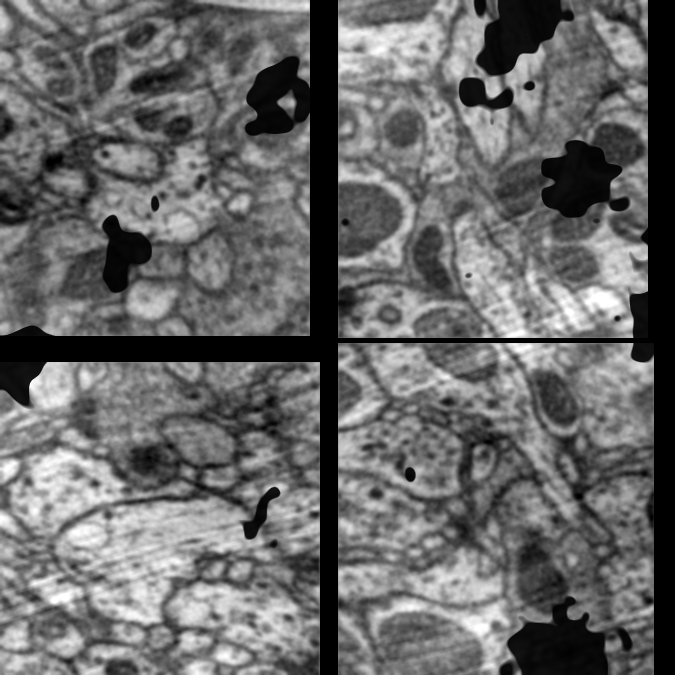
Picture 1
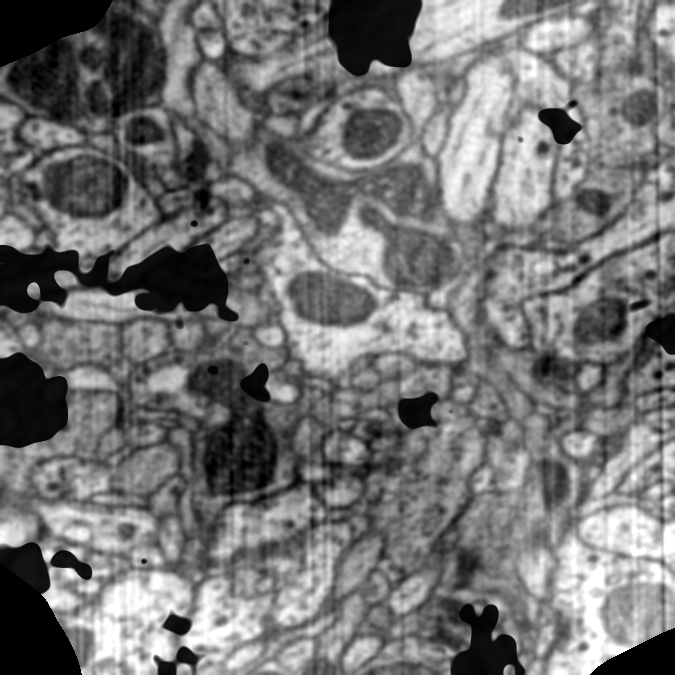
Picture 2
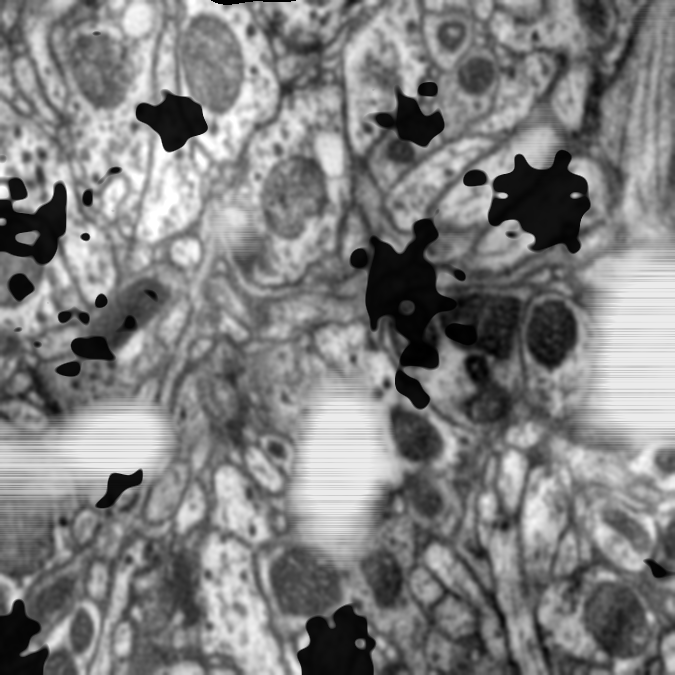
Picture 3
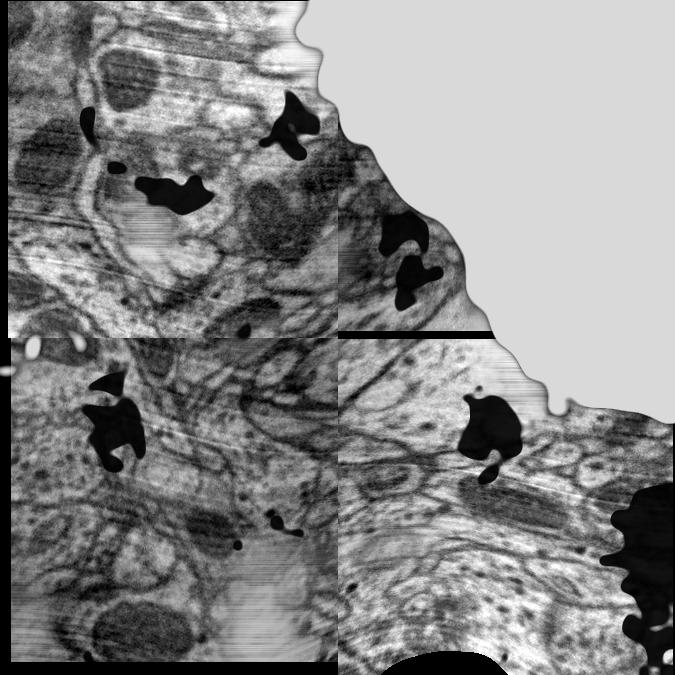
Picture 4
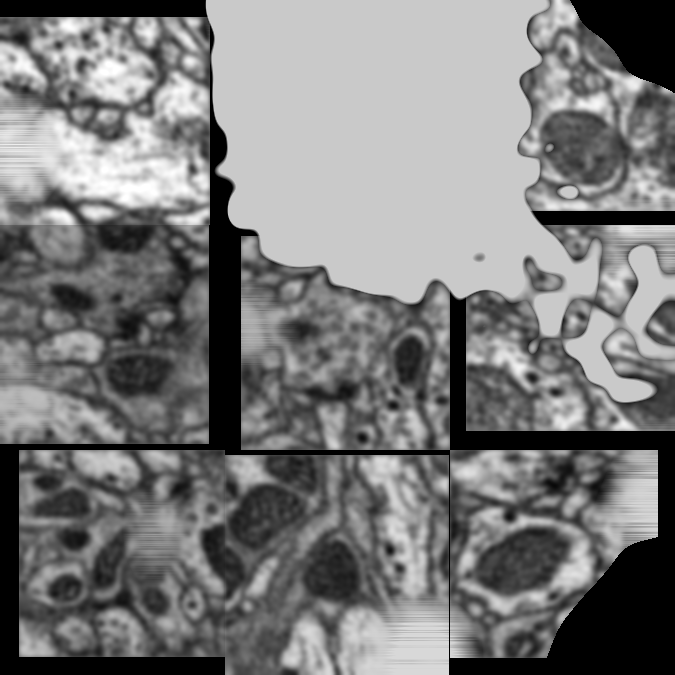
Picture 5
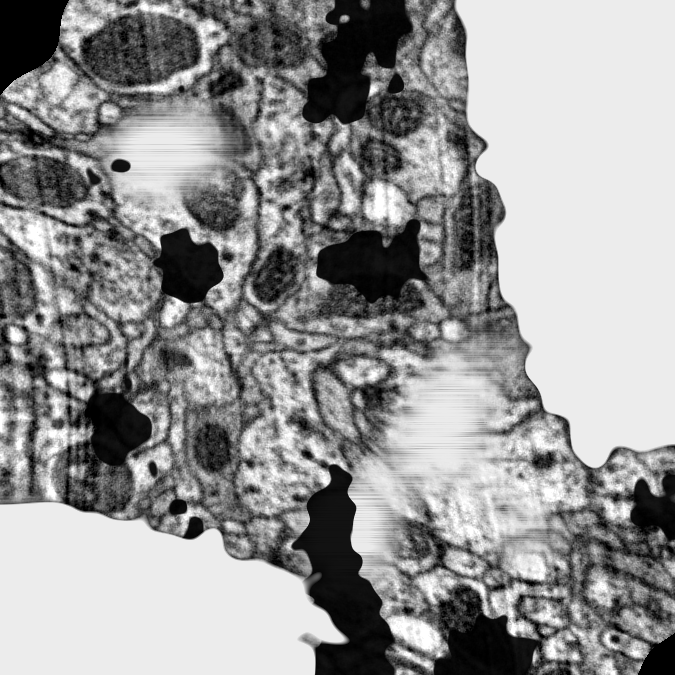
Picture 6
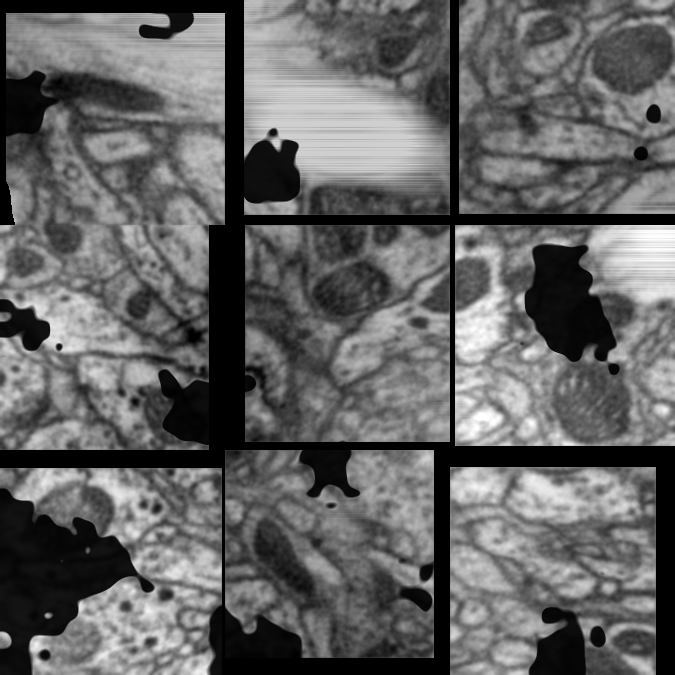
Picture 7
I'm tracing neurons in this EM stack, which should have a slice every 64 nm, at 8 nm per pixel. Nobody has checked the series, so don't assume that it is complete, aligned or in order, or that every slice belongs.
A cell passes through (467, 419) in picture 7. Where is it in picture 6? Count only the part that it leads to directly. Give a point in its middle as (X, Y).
(364, 372)

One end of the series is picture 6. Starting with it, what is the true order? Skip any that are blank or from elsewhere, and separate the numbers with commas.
6, 4, 1, 5, 3, 7, 2

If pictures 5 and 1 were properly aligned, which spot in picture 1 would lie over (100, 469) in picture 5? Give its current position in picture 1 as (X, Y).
(137, 156)

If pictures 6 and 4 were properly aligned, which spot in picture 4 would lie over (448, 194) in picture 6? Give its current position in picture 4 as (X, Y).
(230, 214)

